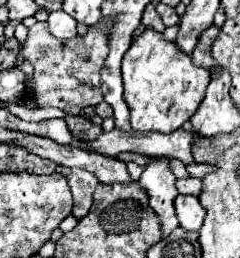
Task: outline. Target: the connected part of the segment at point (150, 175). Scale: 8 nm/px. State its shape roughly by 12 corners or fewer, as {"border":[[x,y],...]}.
{"border":[[152,160],[138,182],[158,214],[162,238],[178,226],[176,176]]}

